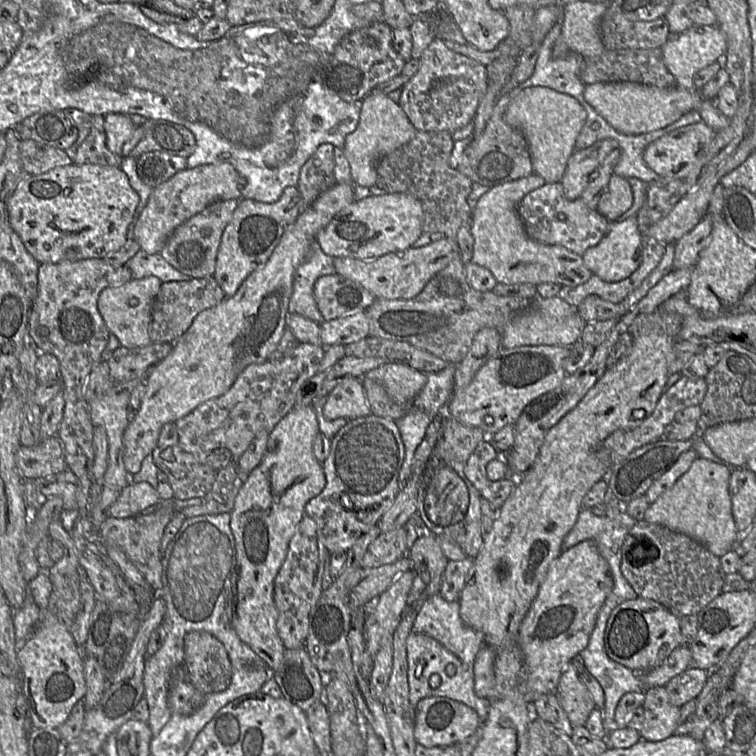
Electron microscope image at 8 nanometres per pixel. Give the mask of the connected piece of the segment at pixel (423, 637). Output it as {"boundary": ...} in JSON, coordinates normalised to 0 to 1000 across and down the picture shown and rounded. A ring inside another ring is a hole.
{"boundary":[[[575,784],[563,791],[553,806],[537,847],[541,927],[549,934],[565,922],[591,922],[626,937],[639,954],[648,929],[628,917],[626,882],[632,862],[643,853],[642,845],[611,821],[607,804],[607,795],[591,795]],[[573,892],[583,897],[582,906],[575,910],[567,903]]]}

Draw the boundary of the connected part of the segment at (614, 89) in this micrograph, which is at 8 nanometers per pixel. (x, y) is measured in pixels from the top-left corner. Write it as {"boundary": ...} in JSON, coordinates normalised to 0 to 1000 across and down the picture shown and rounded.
{"boundary":[[[792,108],[775,112],[774,132],[817,175],[845,179],[888,165],[930,132],[926,119],[910,119],[894,112],[889,116],[837,108]]]}

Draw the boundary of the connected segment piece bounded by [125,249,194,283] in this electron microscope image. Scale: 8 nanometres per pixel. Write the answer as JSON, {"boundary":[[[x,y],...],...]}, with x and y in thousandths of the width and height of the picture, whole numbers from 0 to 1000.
{"boundary":[[[185,329],[165,351],[173,358],[177,369],[206,365],[216,374],[257,369],[226,352],[212,335],[194,336],[188,329]]]}

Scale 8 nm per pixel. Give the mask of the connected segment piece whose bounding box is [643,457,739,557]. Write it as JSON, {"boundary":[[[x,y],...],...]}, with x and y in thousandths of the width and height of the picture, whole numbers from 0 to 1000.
{"boundary":[[[923,604],[886,647],[858,668],[851,688],[906,706],[955,737],[978,710],[967,676],[967,622],[960,614]]]}

